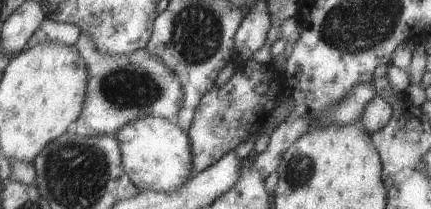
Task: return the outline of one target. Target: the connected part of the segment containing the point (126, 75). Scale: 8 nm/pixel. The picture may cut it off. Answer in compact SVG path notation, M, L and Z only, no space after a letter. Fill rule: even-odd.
M80 32L74 47L83 57L89 73L83 108L73 125L78 135L114 135L124 124L146 116L171 121L177 119L185 98L181 81L162 59L151 54L147 48L122 55L103 54L98 51L88 32Z

